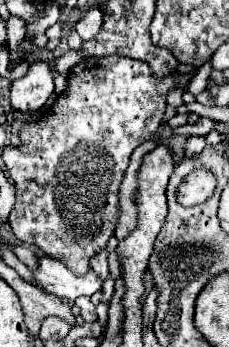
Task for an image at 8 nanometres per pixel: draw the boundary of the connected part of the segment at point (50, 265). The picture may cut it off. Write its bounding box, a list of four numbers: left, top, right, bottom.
[34,257,102,301]

